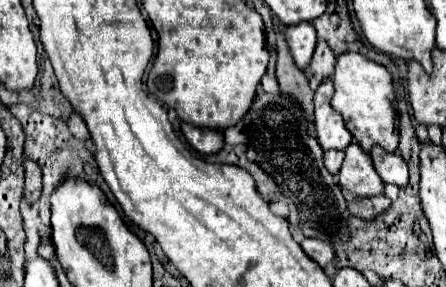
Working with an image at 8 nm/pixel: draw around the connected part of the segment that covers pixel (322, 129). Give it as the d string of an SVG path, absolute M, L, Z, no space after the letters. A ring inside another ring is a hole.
M327 78L315 90L315 128L317 140L323 150L345 150L351 144L351 132L345 128L343 118L337 110L331 108L329 100L333 96L333 80Z

